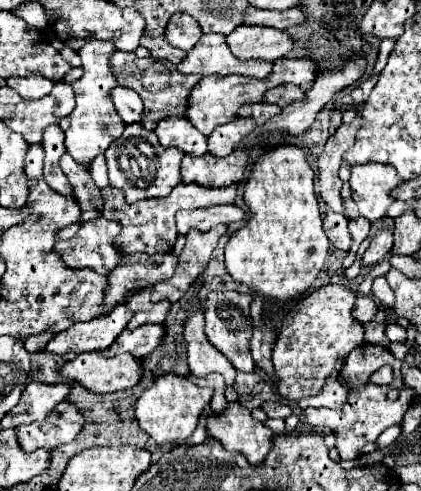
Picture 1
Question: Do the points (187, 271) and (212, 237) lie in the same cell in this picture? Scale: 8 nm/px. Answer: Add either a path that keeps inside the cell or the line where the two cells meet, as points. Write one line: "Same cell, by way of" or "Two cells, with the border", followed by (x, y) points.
Same cell, by way of (203, 258)

